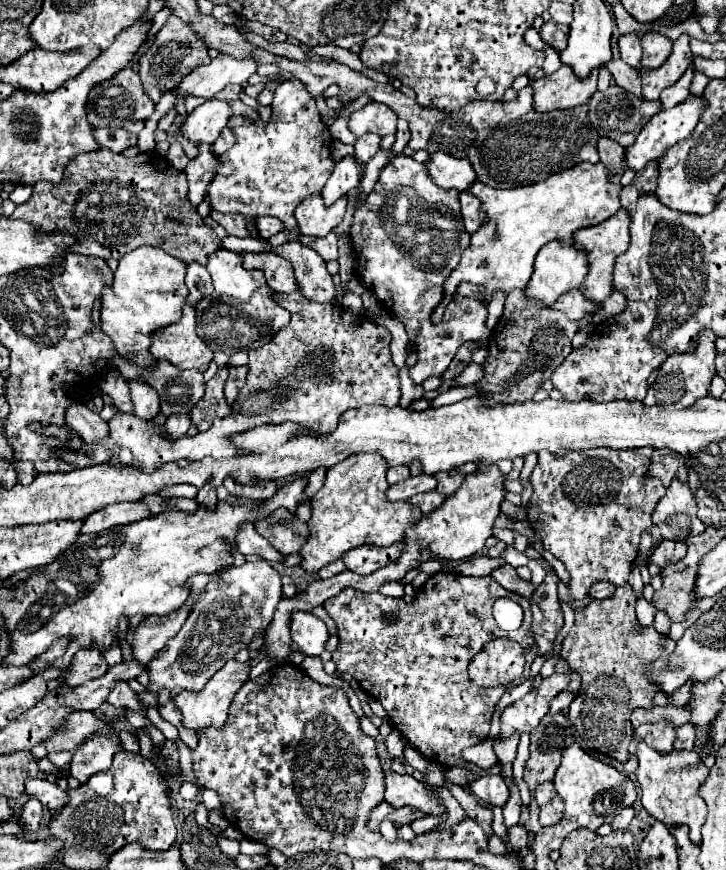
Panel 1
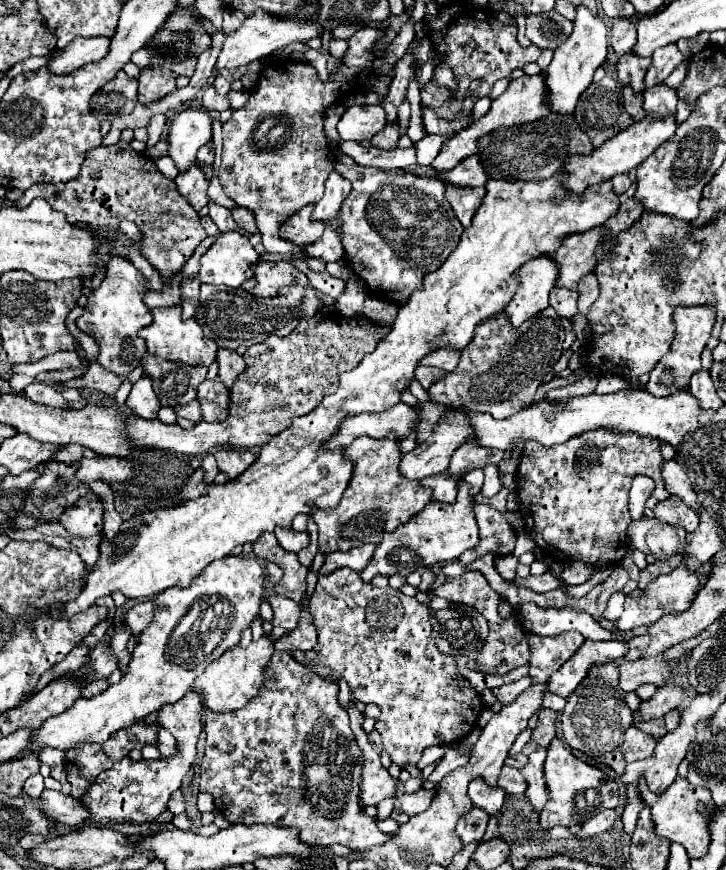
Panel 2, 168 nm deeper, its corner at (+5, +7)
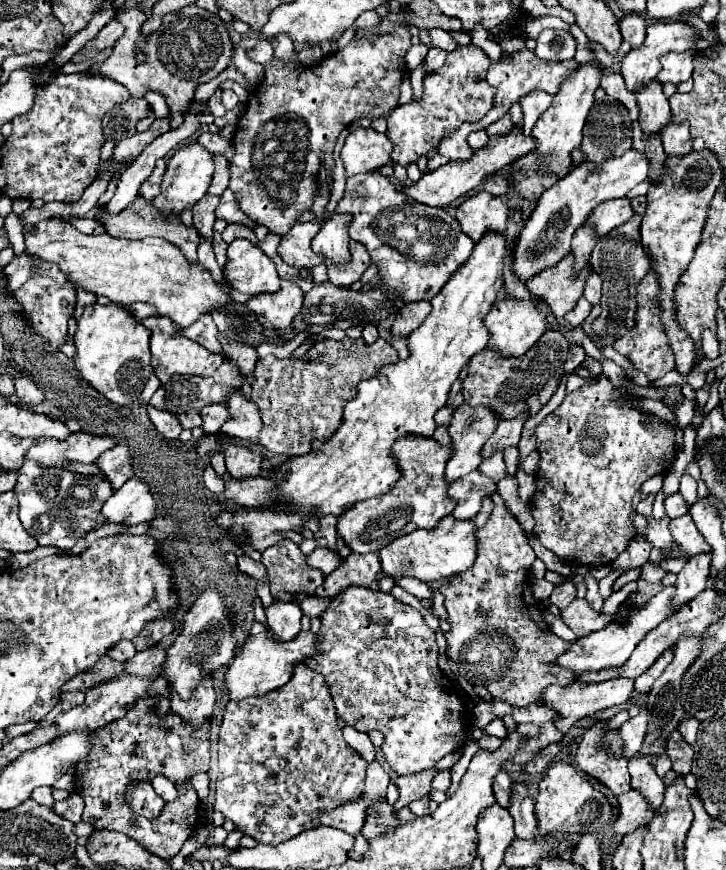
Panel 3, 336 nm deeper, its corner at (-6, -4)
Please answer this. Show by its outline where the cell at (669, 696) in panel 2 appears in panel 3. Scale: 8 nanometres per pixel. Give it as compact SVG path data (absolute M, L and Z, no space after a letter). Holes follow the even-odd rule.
M641 711L639 715L631 717L627 723L621 725L619 735L625 739L627 755L635 755L637 751L641 751L647 735L647 721L649 721L649 711Z

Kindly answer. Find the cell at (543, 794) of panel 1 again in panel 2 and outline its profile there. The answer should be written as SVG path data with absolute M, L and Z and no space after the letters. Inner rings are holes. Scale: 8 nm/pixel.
M504 766L498 778L498 786L506 790L506 794L524 794L526 792L526 782L520 774L520 770Z

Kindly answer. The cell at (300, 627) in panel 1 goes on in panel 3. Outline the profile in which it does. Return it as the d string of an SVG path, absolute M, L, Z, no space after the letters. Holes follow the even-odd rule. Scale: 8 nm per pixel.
M275 601L269 609L265 609L267 623L277 637L283 641L291 641L301 631L301 607L295 603Z

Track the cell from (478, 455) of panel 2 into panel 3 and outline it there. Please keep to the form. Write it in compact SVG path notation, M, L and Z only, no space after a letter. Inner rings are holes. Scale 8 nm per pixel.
M511 419L511 423L499 423L495 433L489 437L489 441L483 447L483 459L489 459L495 451L505 451L507 447L517 447L521 441L521 429L523 419Z

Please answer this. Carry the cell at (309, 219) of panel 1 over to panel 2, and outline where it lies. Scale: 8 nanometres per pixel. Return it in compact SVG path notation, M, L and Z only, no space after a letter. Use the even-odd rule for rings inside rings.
M312 204L304 206L300 212L296 212L294 216L290 216L282 226L280 226L280 238L288 240L300 248L312 244L314 240L318 240L326 228L324 222L310 222L310 212L312 212Z

